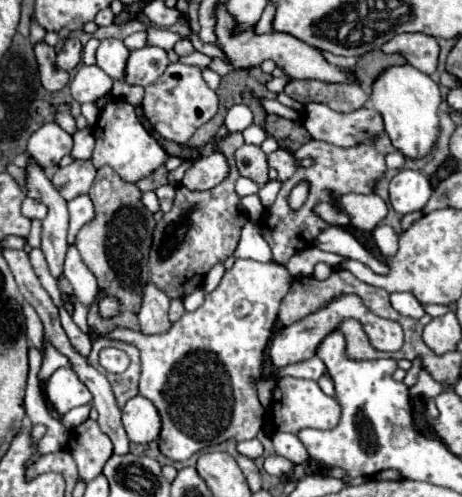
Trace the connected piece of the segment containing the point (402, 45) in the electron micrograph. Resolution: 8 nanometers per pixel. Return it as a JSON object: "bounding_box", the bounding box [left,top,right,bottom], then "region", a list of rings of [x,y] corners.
{"bounding_box":[382,34,440,74],"region":[[[396,34],[390,42],[382,46],[382,52],[398,52],[408,60],[408,64],[412,64],[420,72],[432,74],[438,66],[440,48],[436,38],[428,34]]]}

